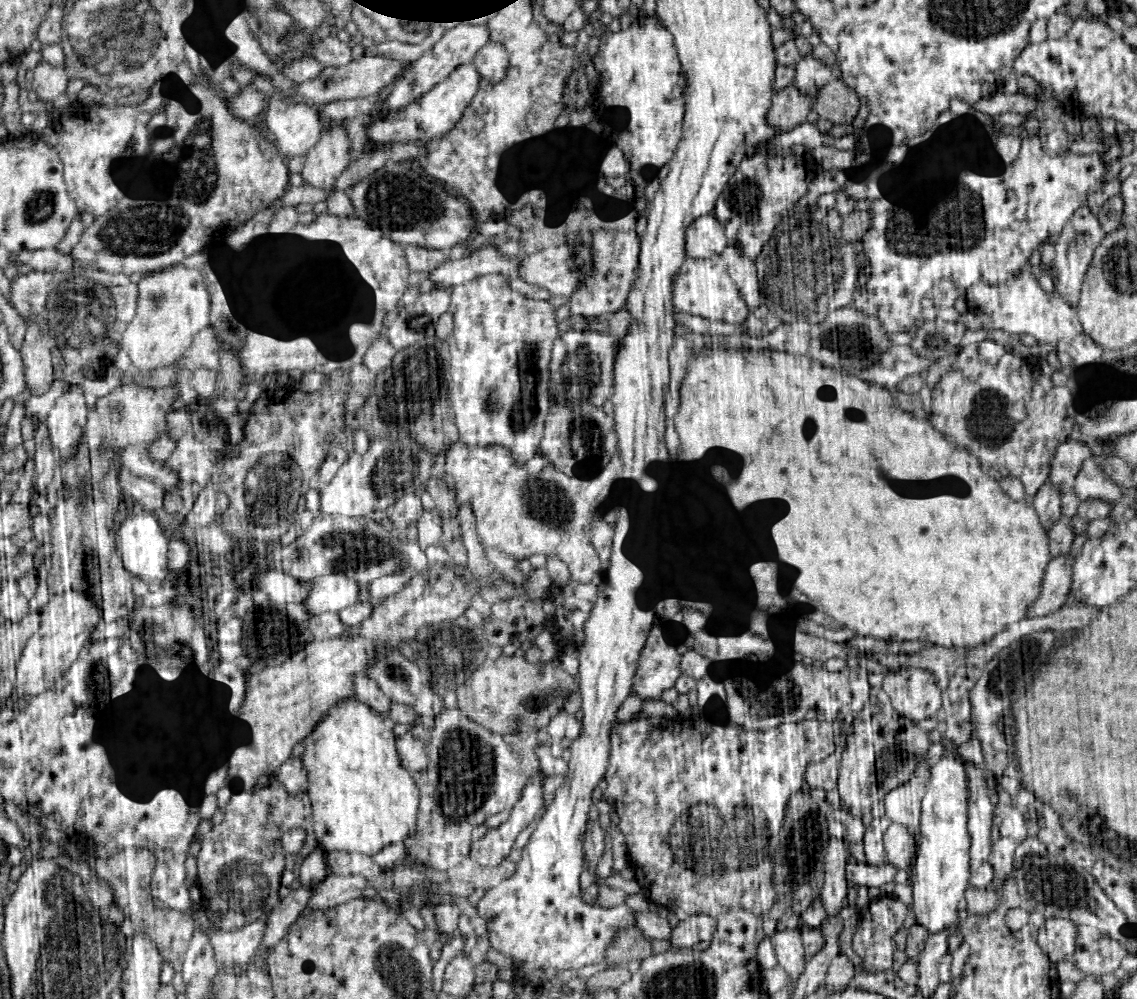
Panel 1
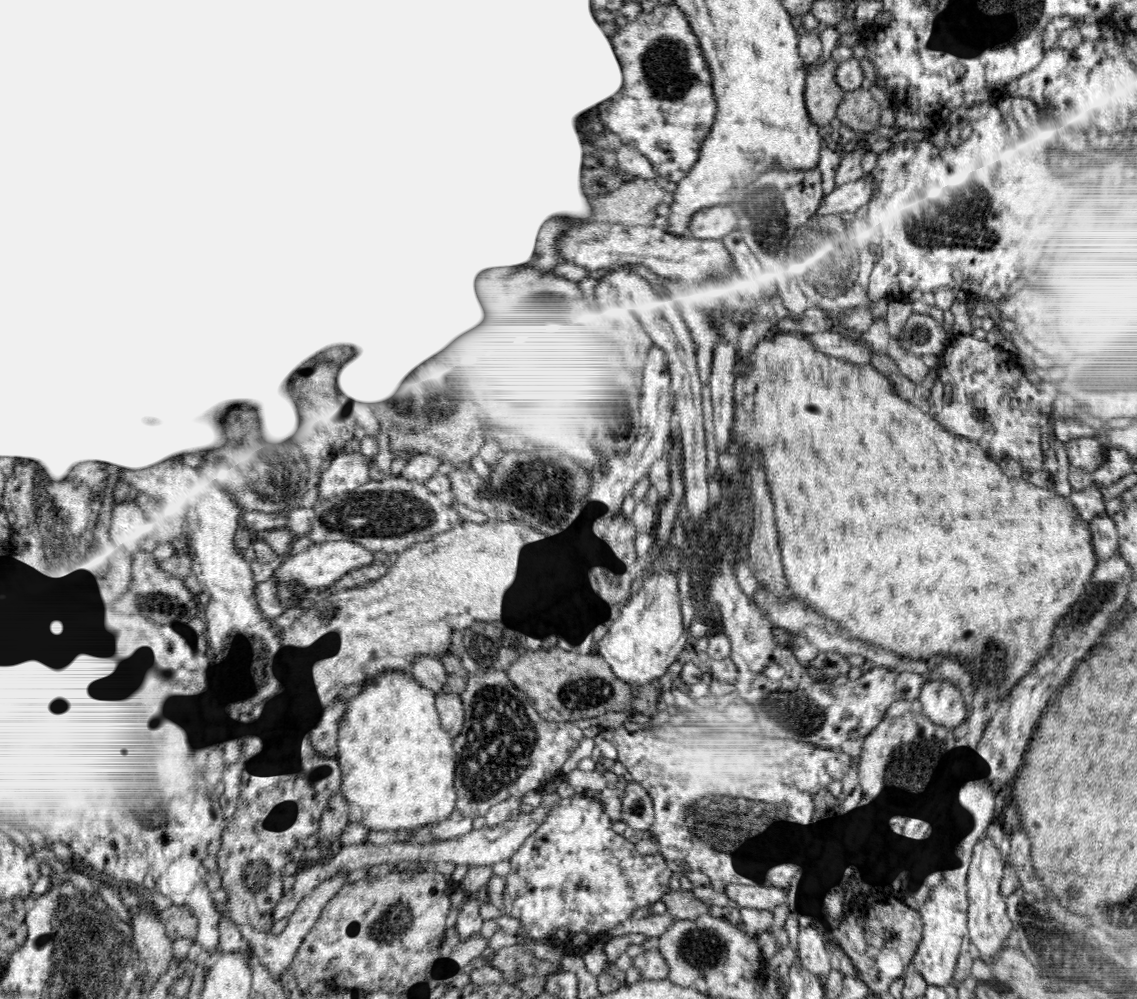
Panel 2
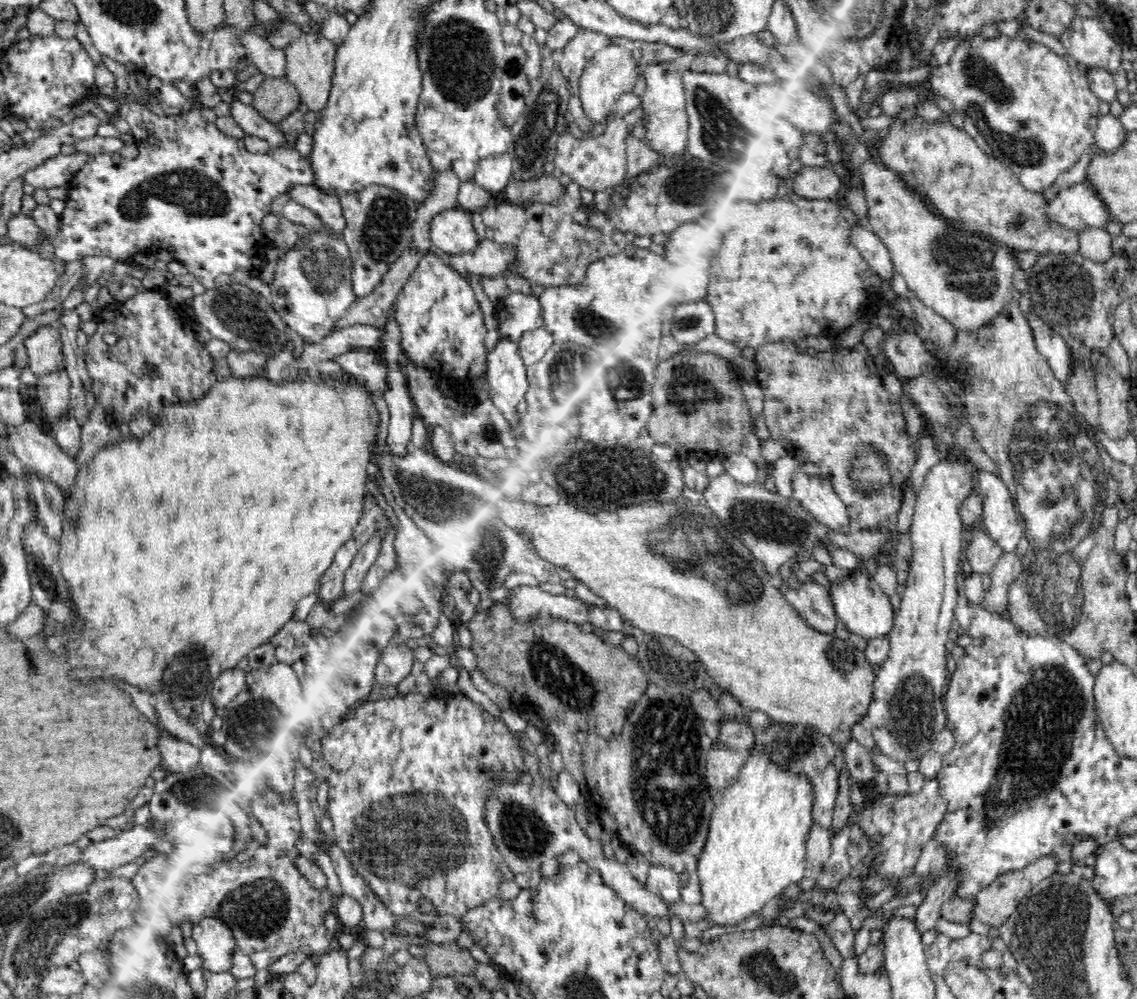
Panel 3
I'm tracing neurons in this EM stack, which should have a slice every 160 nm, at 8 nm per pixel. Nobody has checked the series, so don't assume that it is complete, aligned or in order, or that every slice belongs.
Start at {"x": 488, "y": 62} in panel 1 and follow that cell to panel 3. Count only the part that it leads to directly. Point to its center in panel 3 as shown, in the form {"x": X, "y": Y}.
{"x": 610, "y": 72}

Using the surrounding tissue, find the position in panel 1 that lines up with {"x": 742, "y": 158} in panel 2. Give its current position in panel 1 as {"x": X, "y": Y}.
{"x": 721, "y": 159}

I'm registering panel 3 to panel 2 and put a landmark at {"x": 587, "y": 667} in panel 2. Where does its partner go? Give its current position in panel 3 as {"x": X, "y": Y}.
{"x": 570, "y": 642}

